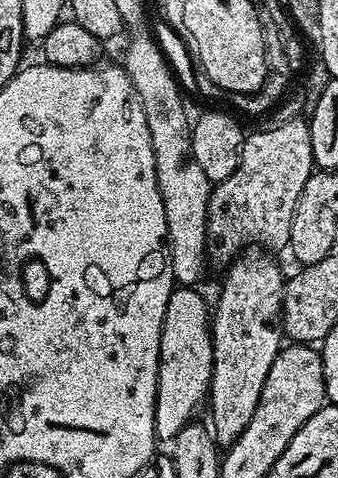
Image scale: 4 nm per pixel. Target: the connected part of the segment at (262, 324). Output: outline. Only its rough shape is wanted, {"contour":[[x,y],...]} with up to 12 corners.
{"contour":[[249,247],[210,317],[207,404],[234,444],[282,348],[286,273]]}

